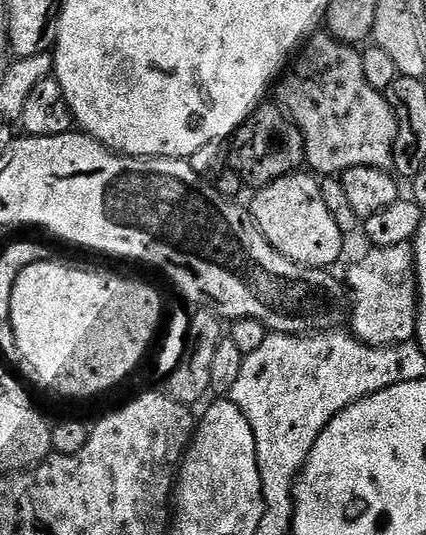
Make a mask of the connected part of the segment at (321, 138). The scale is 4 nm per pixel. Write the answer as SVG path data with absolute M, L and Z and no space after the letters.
M327 32L313 34L283 75L279 86L279 101L304 137L304 161L309 171L320 176L339 176L350 168L365 166L388 170L391 167L396 143L396 113L390 108L387 97L366 80L366 71L362 68L362 53L355 45L339 42L333 34Z

